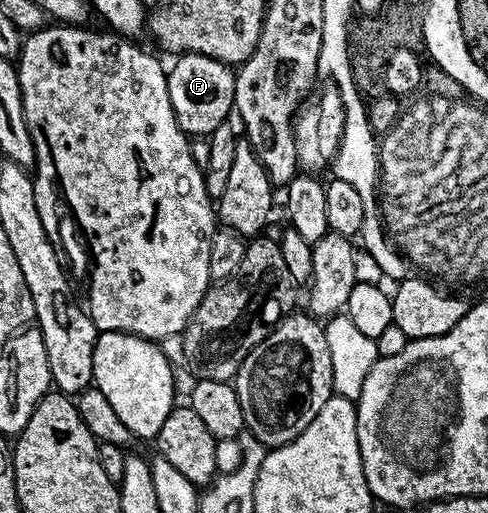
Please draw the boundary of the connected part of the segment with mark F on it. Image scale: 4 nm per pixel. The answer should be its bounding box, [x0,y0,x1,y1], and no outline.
[166,53,235,137]

